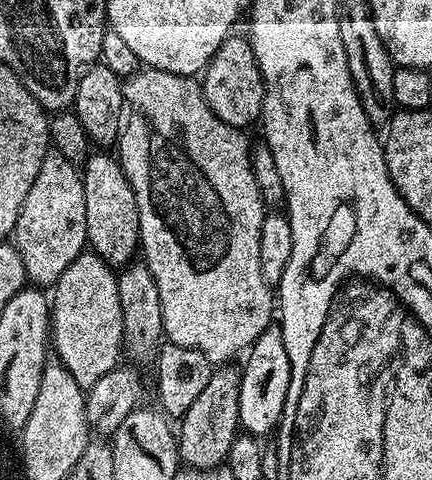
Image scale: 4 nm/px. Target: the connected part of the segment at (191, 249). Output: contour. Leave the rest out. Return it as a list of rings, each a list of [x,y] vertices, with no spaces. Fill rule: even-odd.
[[[148,66],[128,77],[123,84],[125,107],[123,123],[115,145],[116,155],[121,162],[127,182],[131,182],[131,190],[135,190],[135,202],[139,206],[139,245],[143,262],[151,270],[151,278],[155,278],[155,286],[159,286],[159,302],[163,310],[163,336],[168,343],[187,346],[191,350],[199,350],[215,366],[225,366],[232,356],[237,356],[250,349],[253,343],[275,320],[275,292],[266,284],[259,258],[259,236],[263,230],[263,222],[267,215],[267,205],[261,198],[261,191],[255,182],[251,144],[245,141],[246,133],[240,128],[232,128],[223,122],[211,110],[205,100],[202,85],[192,76],[180,76],[167,70],[159,70]]]

